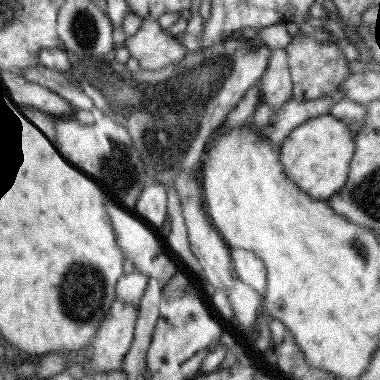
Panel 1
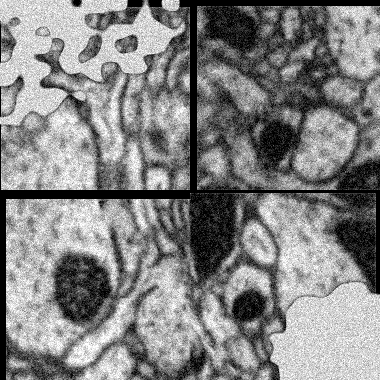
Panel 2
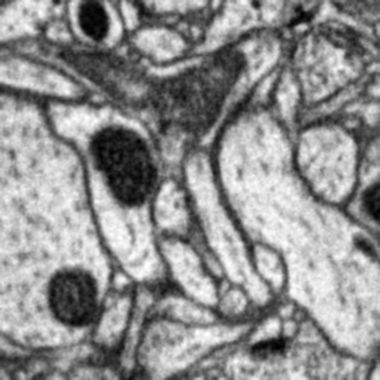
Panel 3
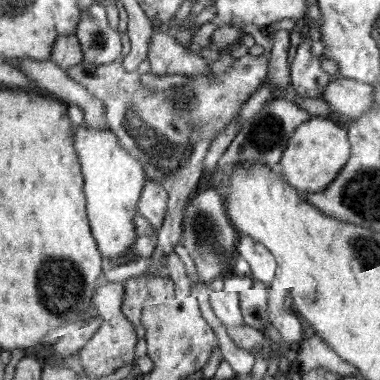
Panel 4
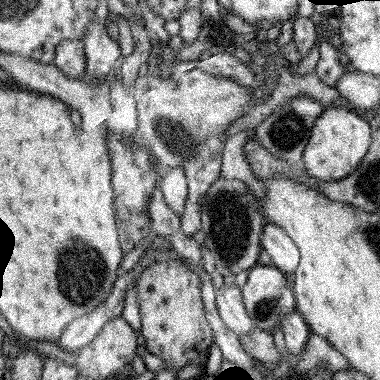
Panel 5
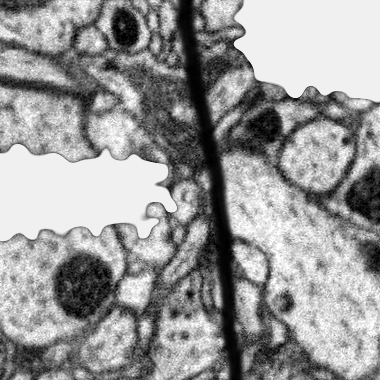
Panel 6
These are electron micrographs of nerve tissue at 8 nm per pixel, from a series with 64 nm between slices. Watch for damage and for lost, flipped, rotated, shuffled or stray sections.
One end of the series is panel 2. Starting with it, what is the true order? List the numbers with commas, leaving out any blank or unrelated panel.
2, 5, 4, 6, 1, 3

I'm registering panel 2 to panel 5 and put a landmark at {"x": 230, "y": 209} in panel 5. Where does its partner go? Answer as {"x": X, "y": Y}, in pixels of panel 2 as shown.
{"x": 206, "y": 209}

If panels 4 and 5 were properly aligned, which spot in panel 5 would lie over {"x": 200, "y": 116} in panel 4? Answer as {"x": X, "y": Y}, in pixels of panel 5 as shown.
{"x": 222, "y": 108}

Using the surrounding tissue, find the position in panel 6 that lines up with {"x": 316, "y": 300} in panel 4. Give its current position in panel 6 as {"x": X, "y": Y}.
{"x": 290, "y": 306}

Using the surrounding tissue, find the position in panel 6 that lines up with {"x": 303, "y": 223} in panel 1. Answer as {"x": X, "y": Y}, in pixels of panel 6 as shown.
{"x": 304, "y": 224}

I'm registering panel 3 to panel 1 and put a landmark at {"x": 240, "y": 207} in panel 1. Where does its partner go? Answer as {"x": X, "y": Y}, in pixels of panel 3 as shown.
{"x": 258, "y": 200}

